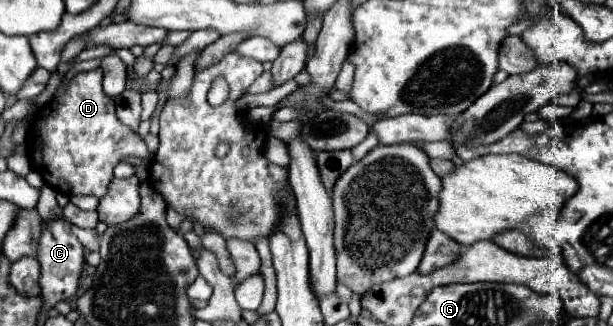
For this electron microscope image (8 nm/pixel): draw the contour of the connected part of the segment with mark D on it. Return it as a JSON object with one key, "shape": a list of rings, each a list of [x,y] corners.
{"shape":[[[103,71],[77,73],[65,93],[39,111],[28,151],[34,168],[57,193],[103,197],[113,181],[113,169],[125,157],[153,157],[139,135],[133,135],[115,115],[115,103],[103,93]]]}

